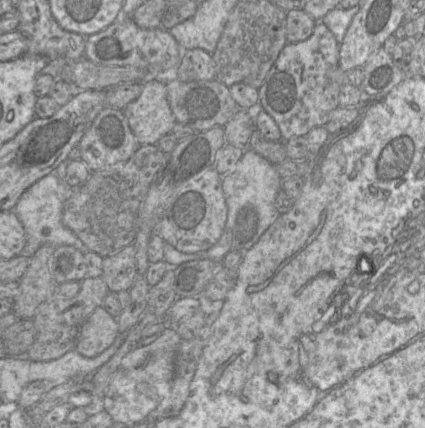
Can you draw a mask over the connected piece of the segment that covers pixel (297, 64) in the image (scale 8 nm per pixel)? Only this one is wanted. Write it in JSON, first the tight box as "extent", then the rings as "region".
{"extent":[258,22,346,140],"region":[[[317,22],[313,33],[304,41],[287,43],[258,88],[258,109],[264,110],[277,123],[282,140],[305,136],[315,127],[324,126],[329,115],[339,106],[339,93],[346,83],[339,67],[340,45],[333,33]]]}

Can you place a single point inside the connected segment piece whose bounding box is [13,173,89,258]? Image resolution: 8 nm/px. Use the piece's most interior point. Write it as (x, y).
(40, 208)

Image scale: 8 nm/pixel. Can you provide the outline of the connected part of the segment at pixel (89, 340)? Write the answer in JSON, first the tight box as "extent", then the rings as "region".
{"extent":[75,307,119,357],"region":[[[97,307],[83,323],[75,349],[85,357],[95,357],[108,349],[119,334],[116,318]]]}

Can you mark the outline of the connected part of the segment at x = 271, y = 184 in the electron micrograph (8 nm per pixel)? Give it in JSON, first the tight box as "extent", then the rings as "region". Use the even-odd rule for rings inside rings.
{"extent":[163,148,282,267],"region":[[[246,148],[235,167],[222,176],[222,190],[228,209],[225,229],[220,239],[209,249],[198,253],[183,253],[171,244],[164,242],[163,261],[170,267],[200,259],[222,261],[224,256],[233,250],[247,251],[280,215],[275,206],[276,196],[282,189],[282,178],[278,175],[275,165]]]}

